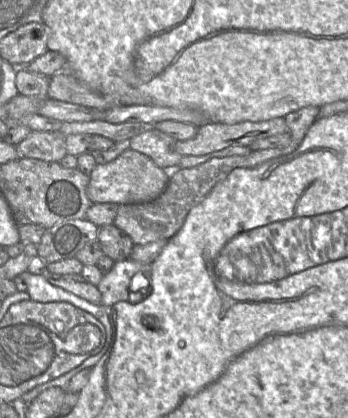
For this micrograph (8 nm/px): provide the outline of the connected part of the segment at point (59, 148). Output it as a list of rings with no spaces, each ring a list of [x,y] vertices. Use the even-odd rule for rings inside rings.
[[[32,131],[16,146],[17,153],[20,158],[59,162],[67,155],[65,137],[58,131]]]

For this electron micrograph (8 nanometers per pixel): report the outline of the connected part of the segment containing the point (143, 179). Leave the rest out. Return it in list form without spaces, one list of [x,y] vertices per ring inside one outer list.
[[[132,150],[123,151],[115,160],[97,164],[89,174],[87,196],[92,203],[135,204],[150,202],[166,189],[171,171],[158,167],[147,155]]]

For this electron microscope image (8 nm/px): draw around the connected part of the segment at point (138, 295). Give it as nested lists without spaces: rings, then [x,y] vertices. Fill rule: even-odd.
[[[129,258],[117,261],[112,269],[103,275],[97,288],[101,292],[101,305],[106,308],[111,307],[118,301],[141,302],[150,292],[150,264],[137,262]]]

